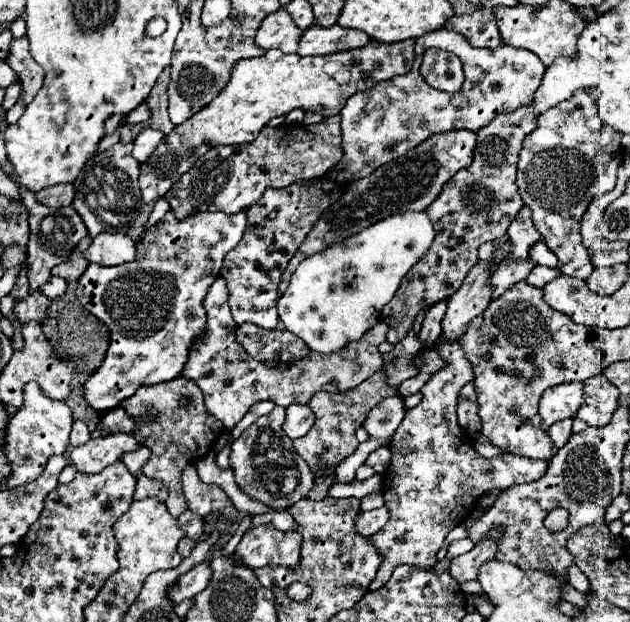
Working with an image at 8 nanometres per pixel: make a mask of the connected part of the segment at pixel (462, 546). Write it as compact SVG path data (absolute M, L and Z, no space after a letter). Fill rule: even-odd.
M469 537L467 539L459 539L459 541L453 541L451 543L451 549L447 551L447 559L453 559L453 557L459 557L459 555L467 553L467 551L471 551L471 547L473 547L473 541Z

